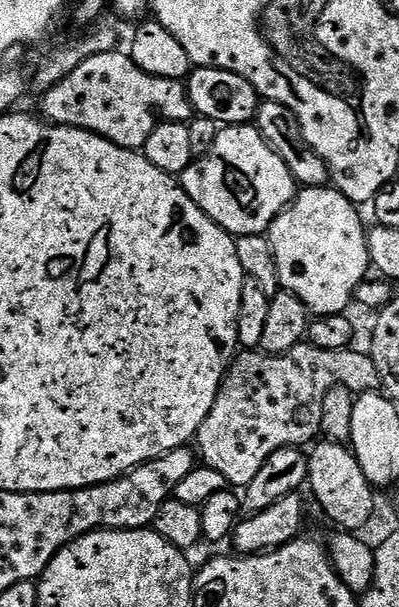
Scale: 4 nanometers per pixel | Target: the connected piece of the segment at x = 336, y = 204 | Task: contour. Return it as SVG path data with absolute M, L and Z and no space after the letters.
M303 188L296 195L292 204L271 223L269 239L273 246L273 258L277 262L279 286L284 292L297 294L305 302L312 317L337 316L352 307L355 291L372 271L371 251L367 245L368 229L363 228L359 217L360 209L339 193L338 188Z

